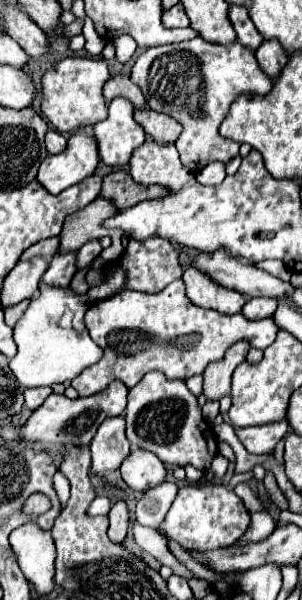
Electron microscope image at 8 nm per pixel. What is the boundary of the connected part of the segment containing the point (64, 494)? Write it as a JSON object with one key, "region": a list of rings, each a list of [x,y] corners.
{"region":[[[60,471],[54,475],[54,489],[58,493],[58,499],[62,501],[62,507],[64,507],[64,503],[68,501],[68,495],[70,495],[70,485],[68,485],[66,477]]]}

